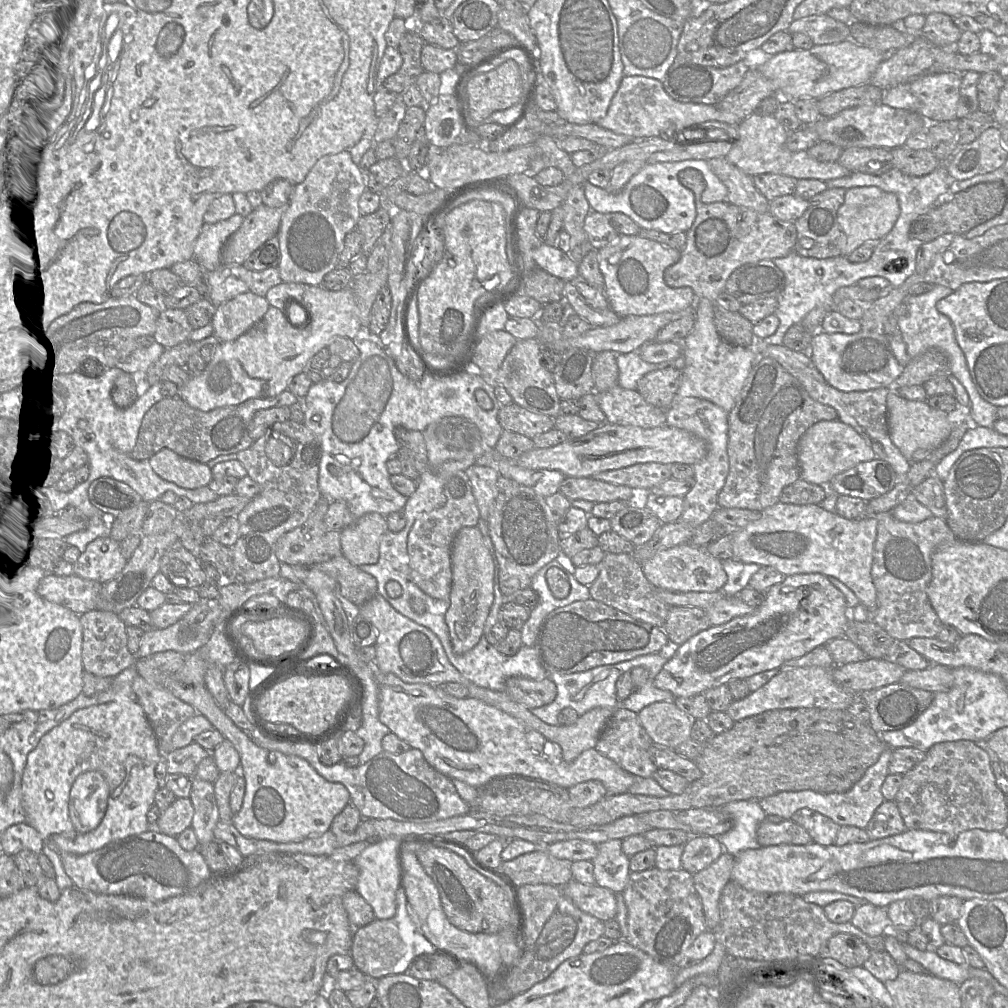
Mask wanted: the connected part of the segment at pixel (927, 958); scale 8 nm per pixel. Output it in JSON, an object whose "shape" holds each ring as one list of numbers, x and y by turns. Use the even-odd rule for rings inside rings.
{"shape":[[901,943,902,949,909,959,921,964,928,973,938,978,952,981,961,985,969,979,968,963,956,964,942,959,933,950,920,951,912,947,909,943]]}

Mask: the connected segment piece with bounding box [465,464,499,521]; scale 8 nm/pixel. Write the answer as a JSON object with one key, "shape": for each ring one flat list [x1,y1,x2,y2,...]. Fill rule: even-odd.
{"shape":[[473,464,466,469,479,508,480,518,488,520,497,496,498,472,491,466]]}

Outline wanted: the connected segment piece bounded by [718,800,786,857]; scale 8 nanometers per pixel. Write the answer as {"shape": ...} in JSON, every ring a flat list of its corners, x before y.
{"shape":[[758,800,732,801,721,808,731,815,733,826,729,831,718,836,718,840,724,852,734,857,743,850,761,847,757,841,756,831,763,821,780,823,786,820,777,815,767,815]]}

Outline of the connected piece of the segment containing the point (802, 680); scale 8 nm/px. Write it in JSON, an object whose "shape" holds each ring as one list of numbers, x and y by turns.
{"shape":[[820,666,796,667,779,671,770,681,745,698,733,700,725,711,734,722,761,714,768,710,788,708,820,708,830,710,846,710,859,694,839,686,832,677,832,668]]}

